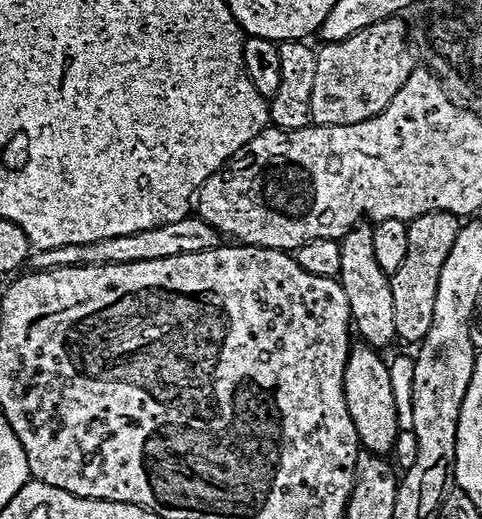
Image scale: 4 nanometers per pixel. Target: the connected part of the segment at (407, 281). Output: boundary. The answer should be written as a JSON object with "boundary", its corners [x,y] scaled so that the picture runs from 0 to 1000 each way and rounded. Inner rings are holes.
{"boundary":[[[886,408],[844,426],[844,434],[842,497],[834,497],[834,513],[811,526],[809,545],[822,645],[832,657],[838,653],[842,661],[863,667],[892,636],[892,620],[900,620],[909,536],[917,528],[917,505],[925,505],[925,489],[934,489],[934,474],[942,474],[950,424],[936,408]]]}

